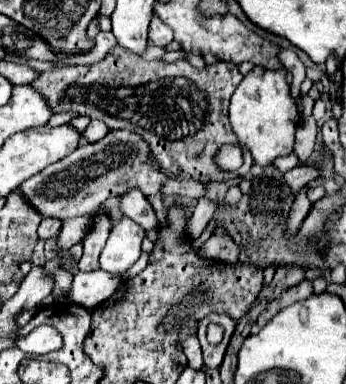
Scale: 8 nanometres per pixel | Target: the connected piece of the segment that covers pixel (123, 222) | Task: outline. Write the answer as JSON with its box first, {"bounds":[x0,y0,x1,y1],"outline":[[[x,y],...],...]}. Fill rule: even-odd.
{"bounds":[100,216,142,276],"outline":[[[122,216],[110,230],[108,242],[100,254],[100,268],[112,276],[122,276],[138,260],[142,238],[142,226]]]}

